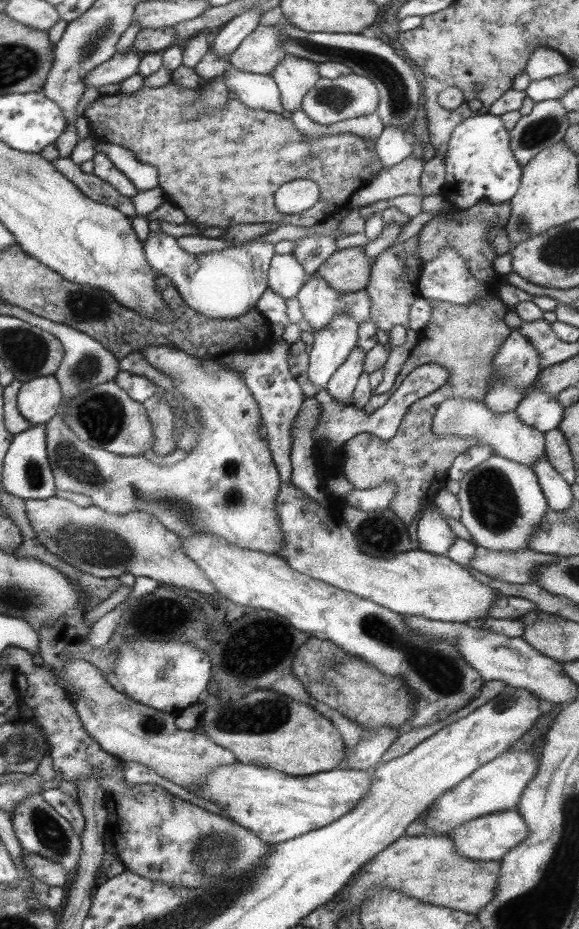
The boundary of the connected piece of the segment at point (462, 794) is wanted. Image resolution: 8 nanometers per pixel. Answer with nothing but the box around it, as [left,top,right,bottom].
[422,752,539,835]

